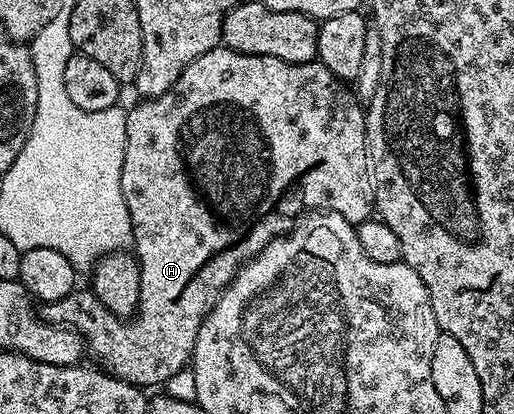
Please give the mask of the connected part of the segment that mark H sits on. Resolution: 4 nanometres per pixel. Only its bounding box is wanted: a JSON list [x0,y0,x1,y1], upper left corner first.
[39,46,374,390]

